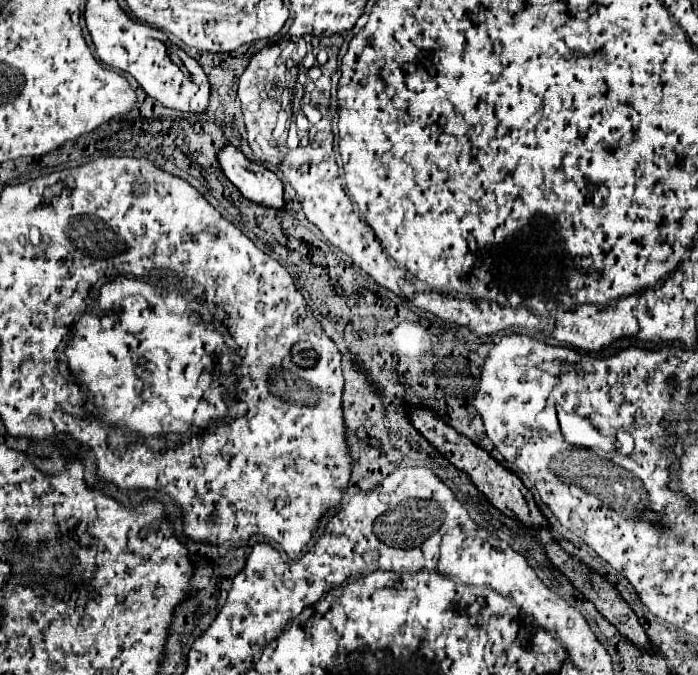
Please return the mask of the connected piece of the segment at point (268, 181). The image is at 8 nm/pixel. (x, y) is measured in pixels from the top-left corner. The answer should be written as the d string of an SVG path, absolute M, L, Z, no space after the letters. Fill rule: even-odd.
M223 147L219 153L219 163L227 179L241 191L243 197L263 207L271 207L277 211L285 209L283 183L273 171L249 161L235 147Z

